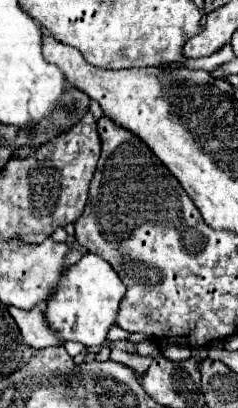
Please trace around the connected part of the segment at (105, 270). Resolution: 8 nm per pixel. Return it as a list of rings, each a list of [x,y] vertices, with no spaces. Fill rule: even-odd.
[[[87,252],[65,272],[63,282],[59,282],[59,292],[47,300],[47,320],[53,328],[59,328],[63,340],[77,340],[87,348],[103,346],[107,342],[109,328],[115,324],[123,296],[125,284],[119,280],[111,264],[101,256]]]

